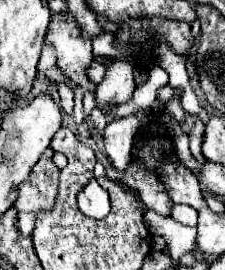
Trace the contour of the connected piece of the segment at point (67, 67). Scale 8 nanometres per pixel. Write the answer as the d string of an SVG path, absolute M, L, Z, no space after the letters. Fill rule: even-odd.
M52 16L50 30L46 40L54 46L58 66L68 80L74 80L78 86L86 88L88 92L96 94L96 84L86 76L94 54L92 42L80 38L80 30L70 16Z

